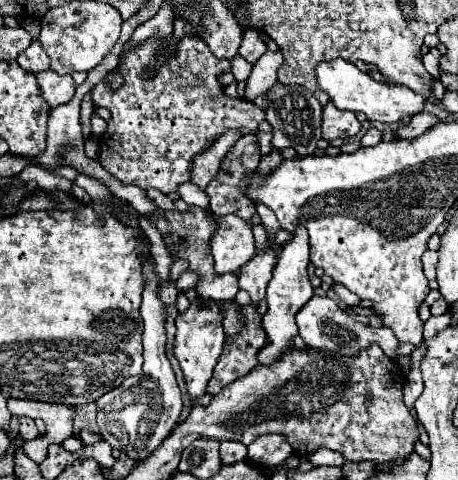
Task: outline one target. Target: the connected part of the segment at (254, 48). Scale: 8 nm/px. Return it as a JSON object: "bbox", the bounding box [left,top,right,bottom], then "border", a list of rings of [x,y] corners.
{"bbox":[238,25,268,65],"border":[[[246,25],[246,27],[244,27],[244,33],[242,33],[242,43],[240,43],[238,55],[244,57],[248,63],[254,65],[266,51],[268,51],[268,47],[266,47],[266,43],[262,41],[258,29],[252,27],[252,25]]]}

